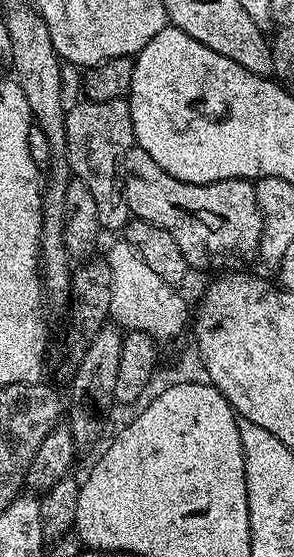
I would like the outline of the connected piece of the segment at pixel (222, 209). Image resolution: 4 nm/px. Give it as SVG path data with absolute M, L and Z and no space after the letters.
M134 146L127 150L125 197L130 213L162 227L175 238L188 267L210 268L213 274L237 270L249 255L261 247L261 208L257 205L257 189L248 180L220 180L210 184L179 182L171 178L147 150Z

